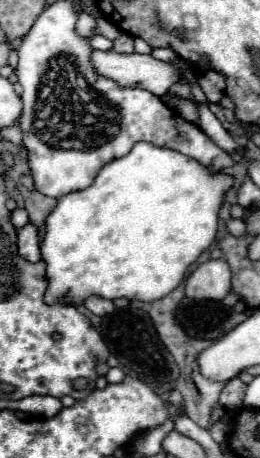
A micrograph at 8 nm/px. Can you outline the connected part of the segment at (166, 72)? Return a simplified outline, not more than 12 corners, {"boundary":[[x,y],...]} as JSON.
{"boundary":[[92,49],[96,75],[164,95],[186,61]]}

